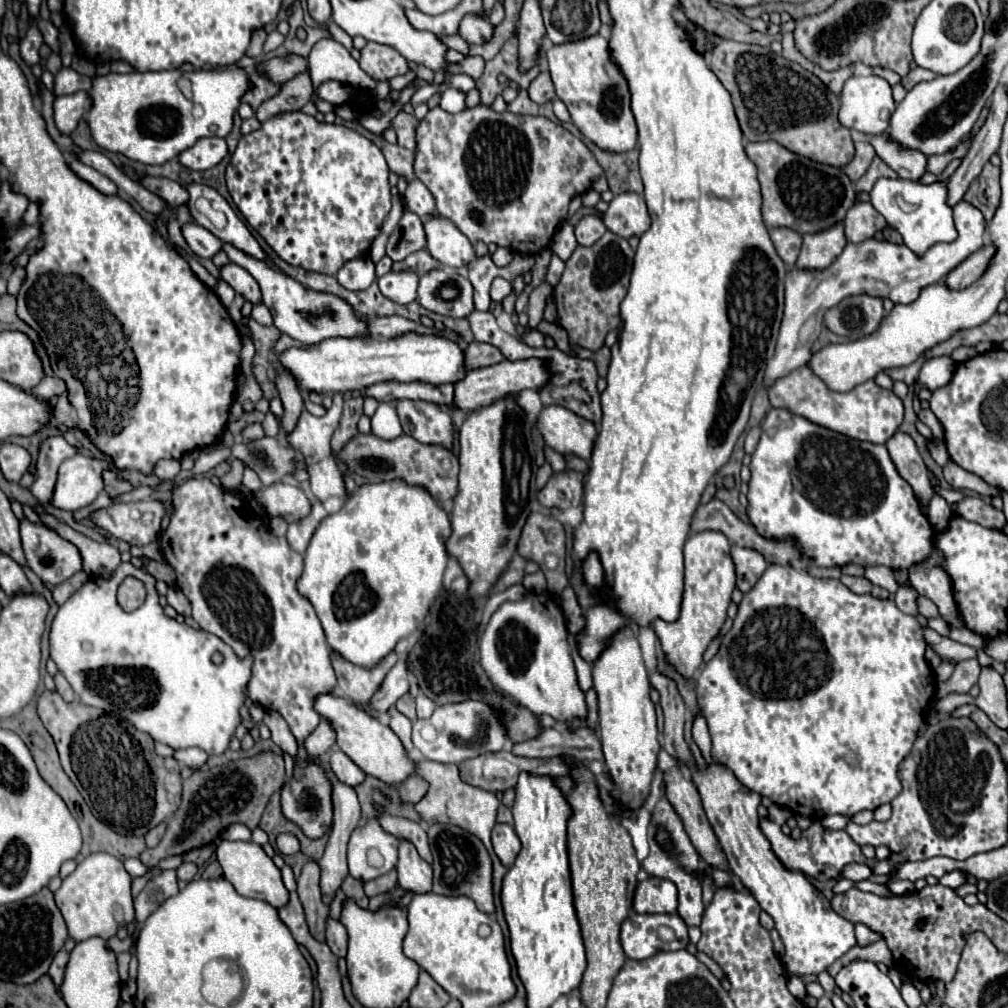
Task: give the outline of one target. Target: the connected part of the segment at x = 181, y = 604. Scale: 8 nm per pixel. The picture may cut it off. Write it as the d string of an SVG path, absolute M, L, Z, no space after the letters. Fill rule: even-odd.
M169 588L169 592L167 592L167 602L169 602L179 614L183 614L183 616L191 616L191 604L189 604L189 600L183 596L181 590L177 590L177 588Z

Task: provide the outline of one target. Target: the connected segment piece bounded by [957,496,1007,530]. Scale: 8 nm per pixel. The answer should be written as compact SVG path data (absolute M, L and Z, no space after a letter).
M967 496L963 502L959 502L957 514L963 516L965 520L977 522L985 528L995 528L995 530L1003 530L1005 528L1005 516L1001 510L993 508L991 504L985 504L981 498L971 498Z

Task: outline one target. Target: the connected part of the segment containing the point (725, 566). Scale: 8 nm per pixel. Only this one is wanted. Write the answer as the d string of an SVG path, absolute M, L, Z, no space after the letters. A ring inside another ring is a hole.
M707 530L689 536L685 542L685 592L679 620L653 622L653 630L665 654L665 662L671 664L685 680L695 676L695 670L703 664L703 654L709 642L719 634L723 622L727 620L727 608L735 590L735 566L729 548L731 544L721 532Z

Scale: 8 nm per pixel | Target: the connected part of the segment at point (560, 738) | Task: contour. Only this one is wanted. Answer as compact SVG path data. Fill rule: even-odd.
M548 715L539 718L543 728L535 738L525 742L515 742L511 752L523 758L553 758L553 756L573 756L579 762L603 760L601 742L595 730L579 726L577 730L555 730L555 719Z

